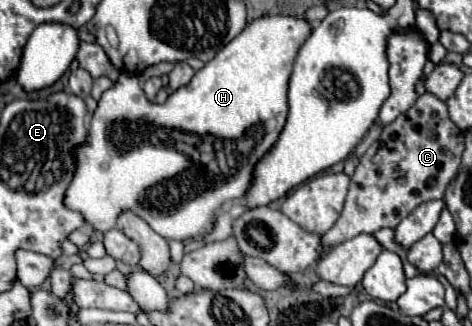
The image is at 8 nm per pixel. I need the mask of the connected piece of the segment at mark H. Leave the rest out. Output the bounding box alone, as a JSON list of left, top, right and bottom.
[65,17,311,241]

